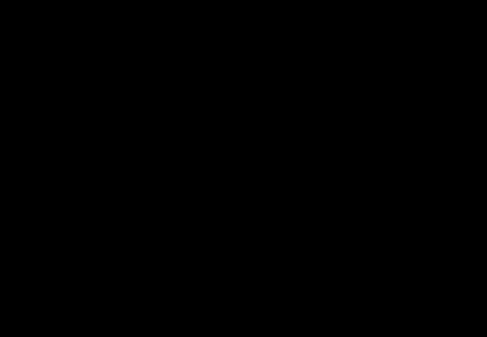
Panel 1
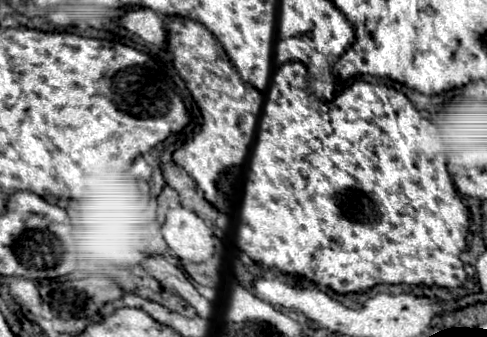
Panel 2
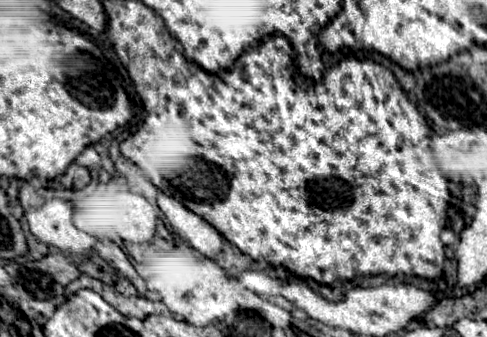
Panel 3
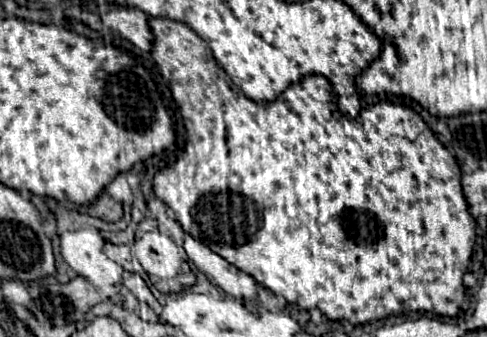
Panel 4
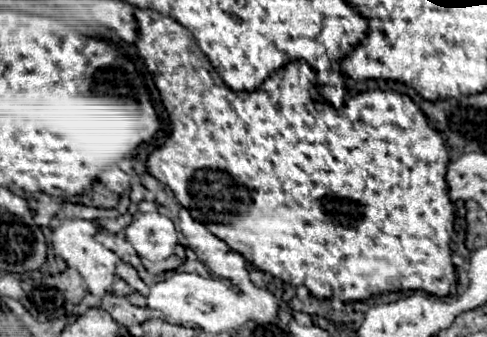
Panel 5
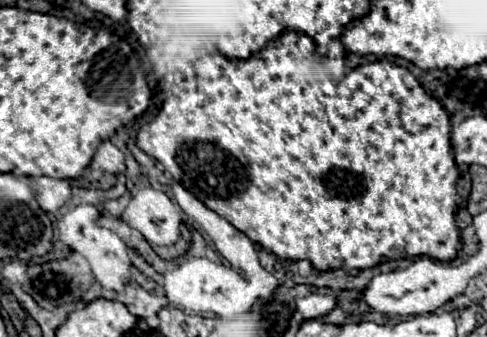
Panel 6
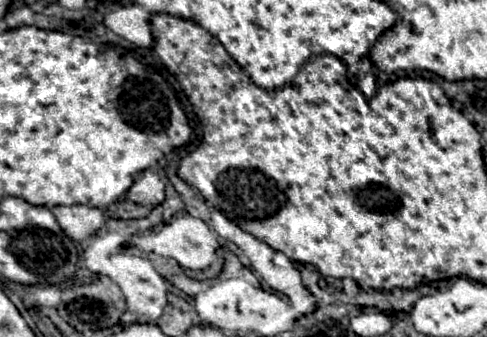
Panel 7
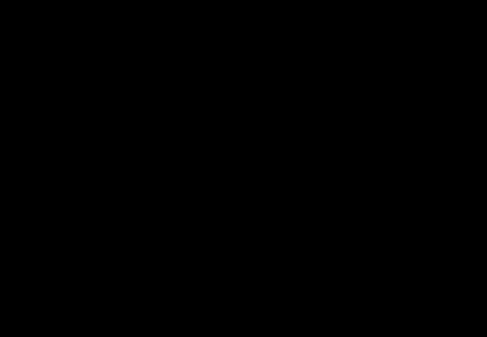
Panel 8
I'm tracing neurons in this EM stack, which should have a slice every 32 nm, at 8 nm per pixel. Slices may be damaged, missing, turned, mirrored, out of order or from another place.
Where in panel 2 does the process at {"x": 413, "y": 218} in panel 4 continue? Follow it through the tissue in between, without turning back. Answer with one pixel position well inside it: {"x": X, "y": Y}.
{"x": 360, "y": 194}

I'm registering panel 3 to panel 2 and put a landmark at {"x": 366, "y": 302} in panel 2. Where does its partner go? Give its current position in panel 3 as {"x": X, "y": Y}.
{"x": 347, "y": 295}

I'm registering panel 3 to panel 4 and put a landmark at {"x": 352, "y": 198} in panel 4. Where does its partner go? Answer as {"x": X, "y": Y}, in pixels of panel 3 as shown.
{"x": 317, "y": 168}

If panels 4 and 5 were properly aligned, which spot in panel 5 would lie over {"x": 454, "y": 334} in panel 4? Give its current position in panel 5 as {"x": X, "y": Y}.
{"x": 448, "y": 313}

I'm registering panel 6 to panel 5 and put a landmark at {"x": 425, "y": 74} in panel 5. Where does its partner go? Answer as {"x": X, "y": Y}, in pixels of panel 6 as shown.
{"x": 424, "y": 50}

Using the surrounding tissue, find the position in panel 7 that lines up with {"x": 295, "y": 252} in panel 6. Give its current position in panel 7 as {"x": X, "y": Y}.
{"x": 338, "y": 269}

